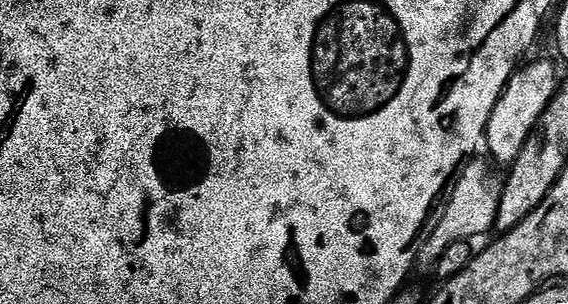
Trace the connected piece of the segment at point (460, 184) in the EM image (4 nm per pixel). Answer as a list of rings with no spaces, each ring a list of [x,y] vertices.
[[[481,157],[469,160],[459,172],[451,191],[442,220],[435,226],[434,233],[423,243],[417,262],[423,266],[435,266],[444,251],[458,241],[472,241],[474,237],[486,234],[495,228],[498,201],[501,197],[503,182],[490,172],[491,164]]]

